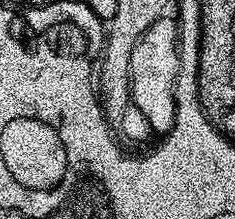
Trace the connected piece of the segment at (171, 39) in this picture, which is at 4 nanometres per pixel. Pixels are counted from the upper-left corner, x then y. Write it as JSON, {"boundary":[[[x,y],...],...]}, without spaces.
{"boundary":[[[174,17],[158,18],[138,38],[130,53],[128,70],[131,95],[138,110],[156,135],[166,135],[175,123],[175,84],[179,72],[179,27]]]}

